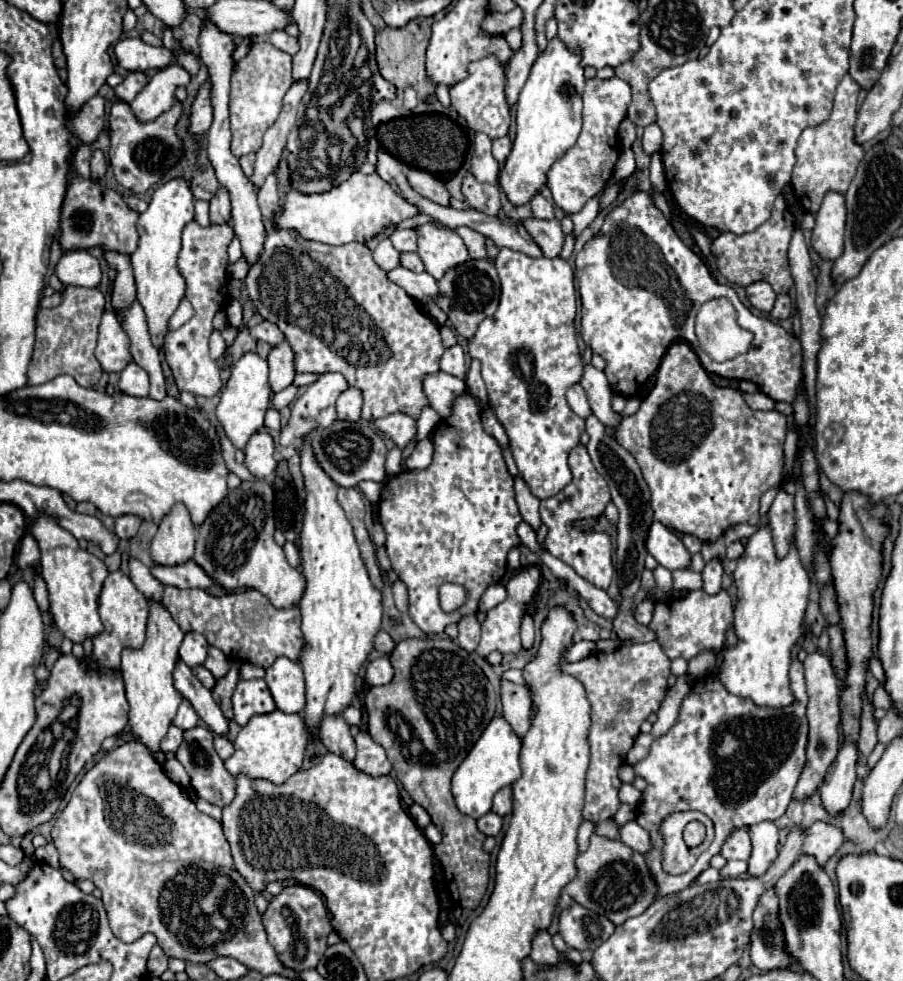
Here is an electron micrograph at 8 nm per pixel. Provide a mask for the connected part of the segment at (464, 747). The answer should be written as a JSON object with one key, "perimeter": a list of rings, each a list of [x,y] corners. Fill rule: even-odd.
{"perimeter":[[[423,638],[423,640],[401,640],[395,644],[395,650],[389,656],[389,662],[395,670],[393,682],[385,686],[369,688],[365,694],[365,712],[367,712],[367,732],[369,736],[381,744],[387,752],[387,758],[415,804],[423,806],[431,816],[431,822],[443,834],[443,842],[433,848],[435,858],[441,862],[445,870],[445,878],[455,888],[457,902],[461,908],[477,908],[485,896],[487,880],[489,880],[489,854],[483,850],[485,834],[479,832],[473,818],[463,816],[455,808],[455,800],[451,796],[451,776],[453,770],[465,760],[467,752],[471,752],[473,744],[479,740],[487,724],[497,716],[497,700],[495,690],[489,684],[483,670],[475,664],[469,652],[451,642],[449,638]]]}

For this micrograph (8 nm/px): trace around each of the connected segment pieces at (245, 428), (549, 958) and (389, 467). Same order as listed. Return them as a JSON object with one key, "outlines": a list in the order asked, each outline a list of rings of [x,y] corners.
{"outlines":[[[[257,352],[245,354],[231,370],[231,376],[225,384],[225,390],[221,392],[221,400],[217,404],[217,420],[221,422],[227,438],[231,444],[241,450],[245,448],[251,434],[255,434],[259,428],[263,428],[263,416],[271,402],[271,388],[267,382],[267,360],[263,360]]],[[[539,930],[533,936],[533,944],[531,944],[531,954],[529,956],[537,964],[557,964],[559,962],[559,952],[555,950],[547,930]]],[[[397,446],[388,452],[385,464],[385,470],[387,474],[399,474],[401,470],[401,454],[402,450]]]]}

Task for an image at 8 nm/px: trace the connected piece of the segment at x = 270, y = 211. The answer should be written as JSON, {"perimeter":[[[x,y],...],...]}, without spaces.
{"perimeter":[[[269,174],[265,178],[265,184],[259,188],[257,198],[259,198],[259,208],[265,218],[271,218],[279,210],[279,194],[277,194],[275,174]]]}

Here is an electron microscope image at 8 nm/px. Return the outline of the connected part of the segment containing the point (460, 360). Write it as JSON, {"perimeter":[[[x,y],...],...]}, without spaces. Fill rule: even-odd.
{"perimeter":[[[459,344],[451,346],[445,350],[445,354],[441,356],[441,370],[457,376],[457,378],[465,378],[467,366],[465,366],[465,356],[463,356],[463,348]]]}

